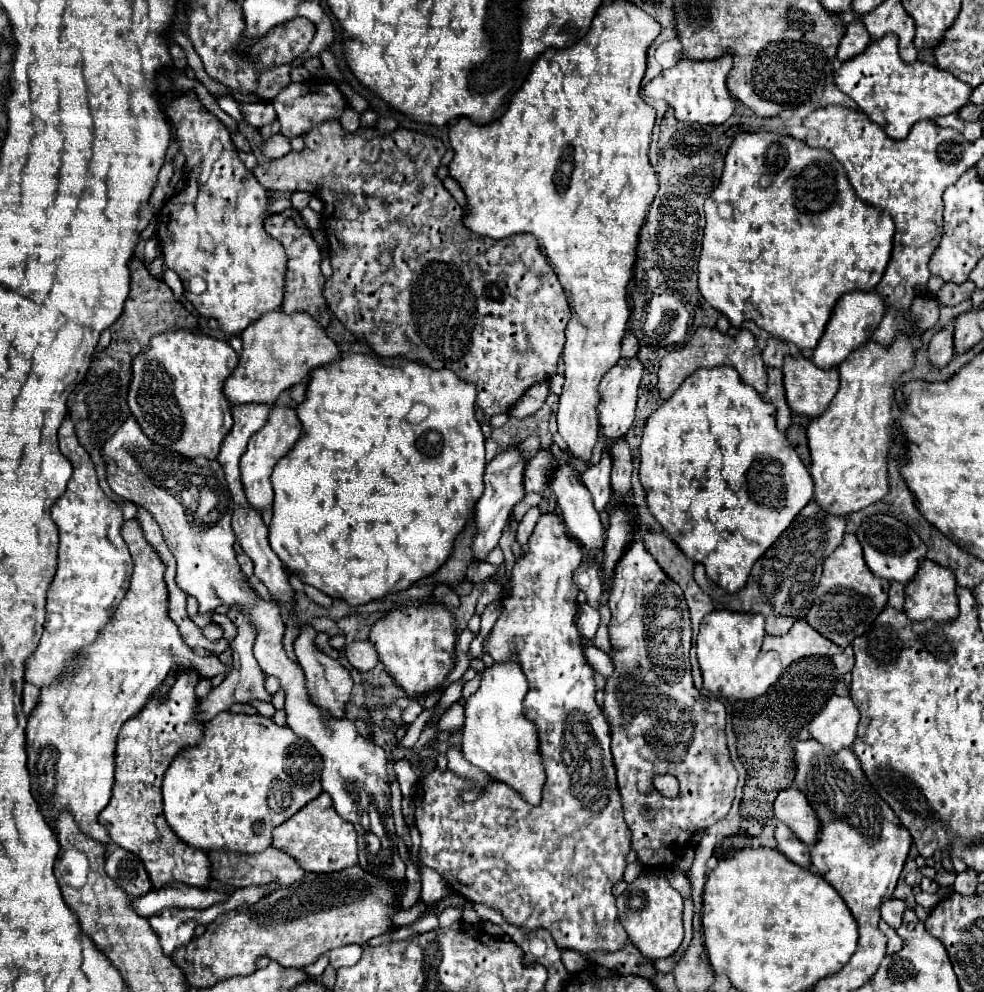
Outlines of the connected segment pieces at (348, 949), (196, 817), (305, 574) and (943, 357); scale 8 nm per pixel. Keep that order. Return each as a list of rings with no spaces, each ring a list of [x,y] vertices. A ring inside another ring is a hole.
[[[345,945],[345,947],[337,947],[337,949],[329,951],[329,961],[335,969],[351,967],[361,959],[361,955],[363,955],[361,945]]]
[[[219,713],[217,717],[213,717],[207,725],[205,725],[205,733],[203,733],[203,741],[197,747],[185,749],[183,753],[179,753],[175,757],[175,761],[171,763],[171,767],[165,773],[165,781],[163,781],[163,801],[165,801],[165,817],[169,827],[191,847],[197,849],[229,849],[229,851],[239,851],[239,853],[261,853],[271,845],[271,831],[285,823],[289,817],[293,817],[301,807],[305,807],[309,801],[313,801],[315,797],[319,797],[321,789],[321,769],[323,769],[323,759],[319,757],[319,753],[315,753],[315,747],[309,741],[303,741],[301,737],[297,737],[289,727],[279,727],[273,719],[263,717],[263,715],[233,715],[233,713]],[[291,745],[293,745],[293,765],[291,765],[291,775],[287,773],[287,763],[291,759]]]
[[[349,355],[341,361],[335,361],[327,367],[315,369],[311,373],[311,381],[307,387],[307,399],[297,407],[299,421],[303,425],[303,433],[297,443],[283,455],[271,475],[275,499],[273,499],[273,519],[269,525],[269,545],[281,557],[285,569],[295,573],[305,585],[311,585],[333,599],[343,599],[349,605],[365,605],[375,599],[383,599],[389,593],[395,593],[403,583],[409,587],[411,583],[433,575],[451,555],[455,537],[465,527],[471,509],[483,495],[483,471],[485,471],[485,437],[475,419],[475,385],[461,381],[449,369],[429,369],[427,365],[419,365],[415,361],[407,361],[403,357],[377,357],[377,355]],[[413,403],[425,403],[431,413],[419,425],[411,425],[405,415],[413,407]]]
[[[945,327],[937,331],[929,341],[929,359],[935,367],[943,367],[953,357],[953,329]]]

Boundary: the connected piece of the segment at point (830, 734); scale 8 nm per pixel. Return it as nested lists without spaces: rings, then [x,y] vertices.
[[[831,697],[823,711],[809,723],[811,739],[819,741],[829,753],[851,747],[857,737],[859,709],[851,697]]]

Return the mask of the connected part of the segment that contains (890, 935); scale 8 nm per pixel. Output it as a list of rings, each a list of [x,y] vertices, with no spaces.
[[[881,921],[881,931],[887,935],[887,953],[897,953],[901,947],[903,947],[903,943],[901,943],[901,937],[891,929],[891,927],[887,927],[883,921]]]

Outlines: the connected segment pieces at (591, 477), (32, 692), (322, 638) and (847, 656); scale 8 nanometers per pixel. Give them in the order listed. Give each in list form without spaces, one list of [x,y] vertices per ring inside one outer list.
[[[603,453],[601,461],[597,465],[591,465],[581,473],[581,481],[591,491],[595,509],[603,511],[611,497],[611,457],[607,457],[607,453]]]
[[[25,681],[25,685],[23,685],[23,711],[25,713],[33,711],[33,707],[37,705],[37,697],[39,697],[39,689]]]
[[[317,633],[317,637],[315,637],[315,645],[317,645],[323,653],[327,653],[329,657],[333,657],[333,659],[339,657],[339,651],[333,649],[333,647],[329,645],[329,635],[325,635],[325,633]]]
[[[849,645],[849,647],[845,647],[843,649],[843,653],[839,653],[839,655],[835,655],[833,657],[833,665],[835,665],[835,675],[841,679],[845,673],[849,673],[851,669],[853,669],[853,647]]]

